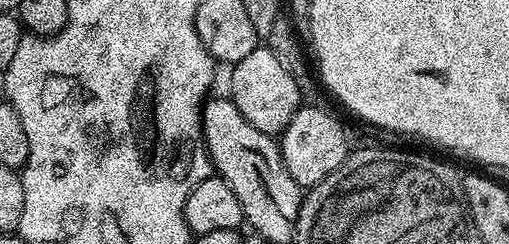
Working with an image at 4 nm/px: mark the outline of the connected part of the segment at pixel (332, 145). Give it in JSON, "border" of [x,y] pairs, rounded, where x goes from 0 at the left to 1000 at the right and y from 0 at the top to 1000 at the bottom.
{"border":[[[593,434],[568,488],[568,504],[556,525],[548,611],[556,627],[556,664],[576,717],[576,734],[589,766],[629,758],[639,730],[682,648],[686,598],[682,598],[682,545],[674,512],[642,447]]]}

